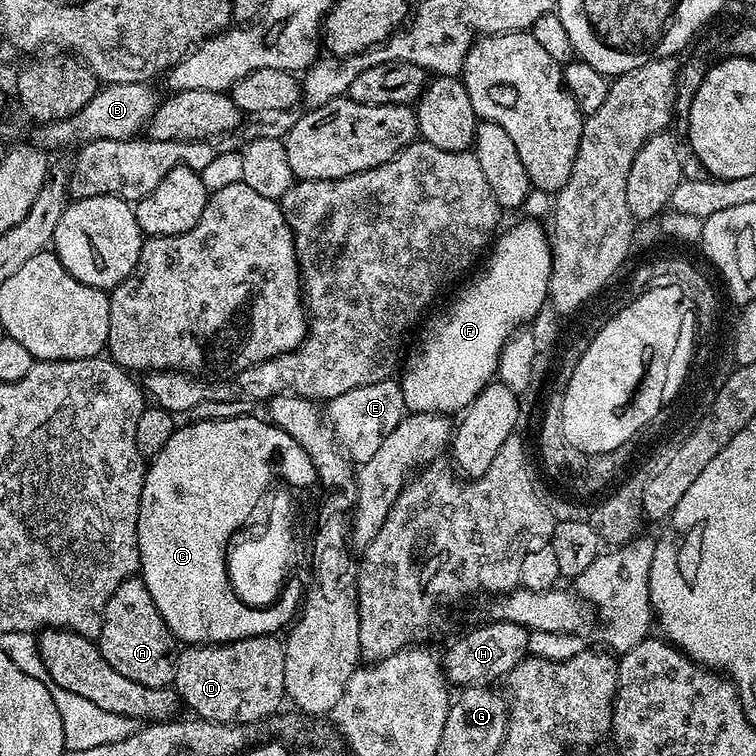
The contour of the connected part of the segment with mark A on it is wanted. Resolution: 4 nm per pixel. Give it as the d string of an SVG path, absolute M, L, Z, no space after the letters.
M139 575L122 582L122 586L114 590L110 602L106 602L98 643L100 653L118 674L134 678L134 682L142 682L142 686L167 688L176 679L177 641L162 614L158 614L158 606L154 606L154 598L150 598L150 590L146 590Z

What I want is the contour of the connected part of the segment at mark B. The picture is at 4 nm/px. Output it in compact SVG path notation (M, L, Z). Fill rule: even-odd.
M114 83L103 85L92 100L70 116L68 119L45 123L39 130L39 145L52 152L56 148L78 146L96 139L110 139L114 141L129 140L137 137L150 121L158 107L160 100L149 83Z

